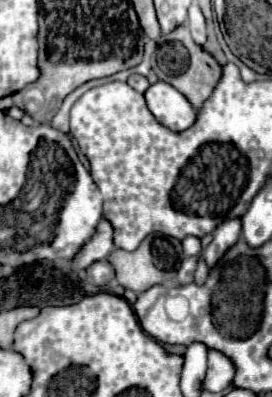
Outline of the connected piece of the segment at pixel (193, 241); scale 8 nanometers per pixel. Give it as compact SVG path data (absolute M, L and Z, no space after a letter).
M185 236L183 238L183 250L187 256L197 256L203 248L201 248L201 242L197 236Z

